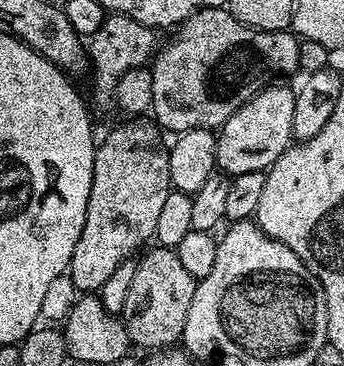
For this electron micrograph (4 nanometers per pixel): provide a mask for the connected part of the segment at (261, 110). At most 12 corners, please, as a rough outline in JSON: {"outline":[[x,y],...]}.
{"outline":[[268,85],[223,123],[216,168],[266,172],[292,146],[295,91]]}

